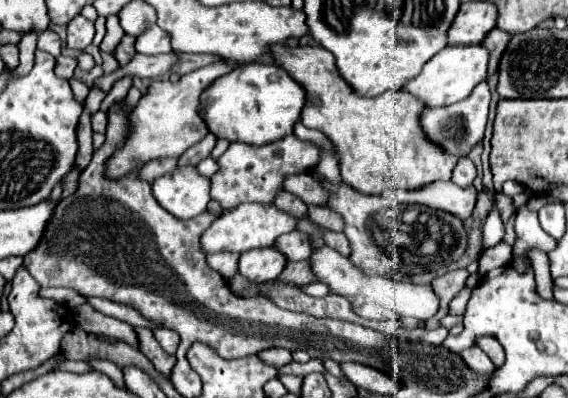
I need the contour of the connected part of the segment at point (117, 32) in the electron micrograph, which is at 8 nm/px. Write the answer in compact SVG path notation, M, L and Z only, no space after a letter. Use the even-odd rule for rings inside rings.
M107 16L107 36L103 38L103 42L101 42L101 50L105 50L105 52L113 52L115 50L115 46L119 44L119 40L123 38L123 28L119 26L119 18L117 16Z

